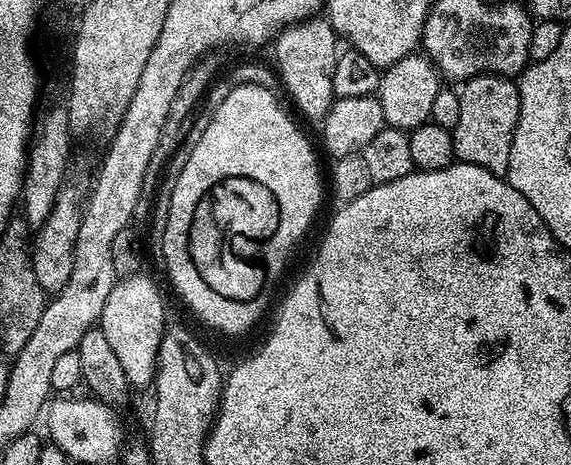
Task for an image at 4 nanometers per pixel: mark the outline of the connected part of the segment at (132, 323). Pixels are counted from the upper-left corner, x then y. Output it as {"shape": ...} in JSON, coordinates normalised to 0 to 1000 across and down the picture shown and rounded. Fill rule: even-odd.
{"shape":[[[242,585],[201,604],[198,626],[187,637],[187,654],[180,654],[173,686],[173,705],[194,738],[194,751],[208,770],[208,791],[215,791],[228,832],[233,834],[270,828],[278,748],[292,708],[289,649],[282,643],[282,624],[250,591],[252,587]]]}

